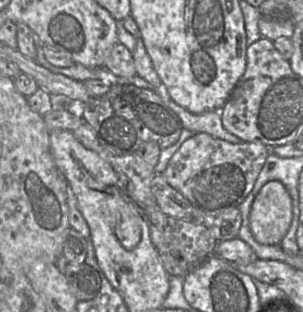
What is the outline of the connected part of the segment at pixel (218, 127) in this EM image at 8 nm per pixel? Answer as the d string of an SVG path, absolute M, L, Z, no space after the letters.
M173 100L168 101L167 105L177 114L183 128L188 131L208 134L232 144L244 143L244 141L231 134L223 127L219 111L196 114L177 105Z

